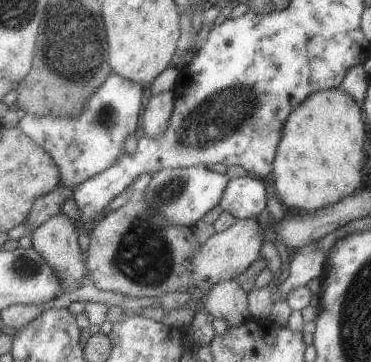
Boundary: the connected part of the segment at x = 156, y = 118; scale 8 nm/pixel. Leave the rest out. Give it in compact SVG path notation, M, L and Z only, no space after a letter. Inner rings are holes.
M173 90L151 95L143 112L143 132L149 138L159 138L169 128L173 116L175 93Z

